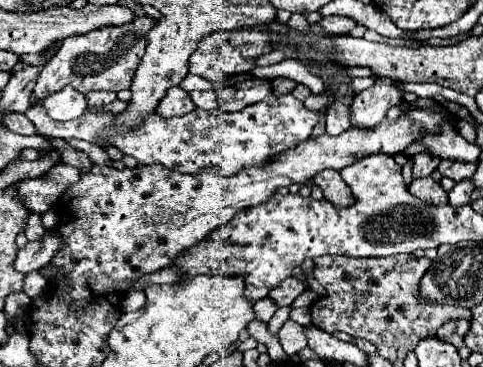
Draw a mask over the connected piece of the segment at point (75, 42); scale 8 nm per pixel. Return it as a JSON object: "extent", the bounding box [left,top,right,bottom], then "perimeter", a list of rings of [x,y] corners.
{"extent":[35,16,153,100],"perimeter":[[[139,16],[129,26],[107,26],[89,32],[85,36],[67,38],[53,54],[53,58],[43,66],[39,80],[35,84],[37,98],[41,100],[47,94],[53,94],[67,84],[71,84],[81,94],[87,94],[91,90],[111,90],[111,92],[127,90],[141,62],[141,56],[145,54],[145,46],[147,46],[145,34],[151,28],[153,28],[153,20]]]}

